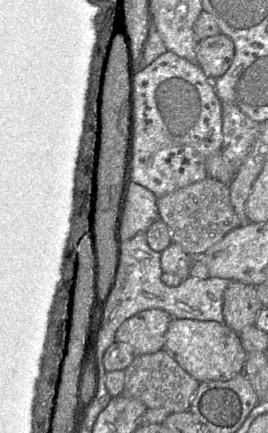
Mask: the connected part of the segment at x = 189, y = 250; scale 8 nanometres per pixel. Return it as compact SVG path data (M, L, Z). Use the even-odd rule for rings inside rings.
M211 177L158 198L157 206L159 219L168 226L172 243L179 244L188 255L206 253L209 248L222 240L226 234L241 226L231 204L229 185Z

